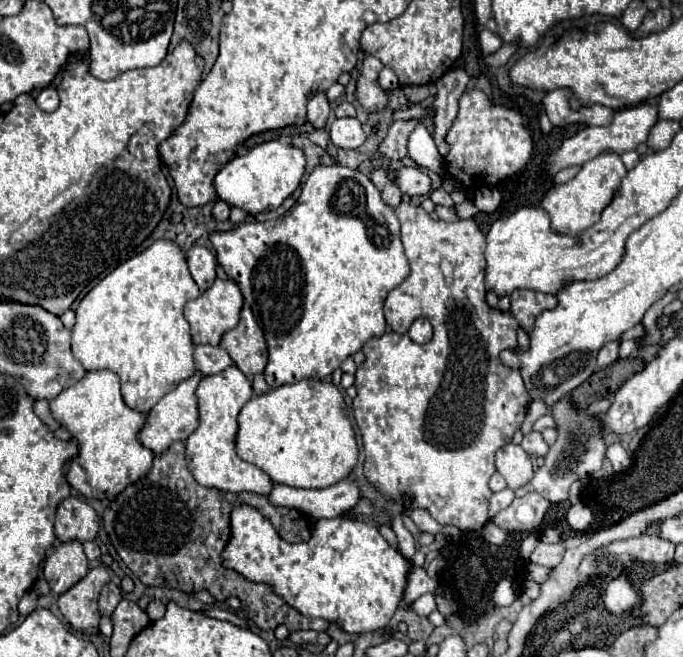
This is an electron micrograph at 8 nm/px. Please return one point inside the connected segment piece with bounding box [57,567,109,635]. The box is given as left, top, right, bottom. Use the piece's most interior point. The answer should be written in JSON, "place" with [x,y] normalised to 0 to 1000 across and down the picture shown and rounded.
{"place":[116,922]}

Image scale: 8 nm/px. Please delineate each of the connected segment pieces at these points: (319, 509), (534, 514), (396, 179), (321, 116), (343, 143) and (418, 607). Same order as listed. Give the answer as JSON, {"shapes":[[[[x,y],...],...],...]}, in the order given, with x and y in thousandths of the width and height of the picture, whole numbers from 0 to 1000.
{"shapes":[[[[502,729],[476,744],[432,744],[420,738],[400,738],[391,753],[397,769],[447,778],[458,790],[485,790],[508,781],[526,763],[526,741],[514,729]]],[[[772,750],[766,756],[754,756],[751,766],[722,784],[716,796],[725,796],[739,808],[783,808],[792,799],[804,769],[807,766],[795,753]]],[[[584,254],[572,263],[572,275],[590,297],[625,297],[631,291],[631,272],[611,254]]],[[[476,142],[458,145],[449,160],[449,184],[458,187],[461,196],[473,196],[479,190],[479,178],[482,178],[482,154]]],[[[505,178],[505,181],[490,181],[485,187],[485,215],[488,221],[499,227],[526,227],[537,205],[529,196],[529,187],[523,181]]],[[[625,903],[625,906],[616,906],[611,915],[605,915],[602,918],[602,930],[608,930],[611,936],[616,936],[616,939],[625,939],[631,930],[637,930],[640,927],[640,921],[637,921],[637,909],[631,906],[631,903]]]]}

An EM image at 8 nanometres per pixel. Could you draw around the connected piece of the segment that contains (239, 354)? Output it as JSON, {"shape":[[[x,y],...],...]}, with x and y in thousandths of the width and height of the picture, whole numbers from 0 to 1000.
{"shape":[[[356,467],[350,495],[327,510],[321,528],[338,540],[359,571],[385,568],[391,556],[391,522],[365,467]]]}

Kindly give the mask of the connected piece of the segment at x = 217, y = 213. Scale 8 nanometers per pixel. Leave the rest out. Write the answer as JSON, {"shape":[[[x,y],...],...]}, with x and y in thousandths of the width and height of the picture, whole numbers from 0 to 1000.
{"shape":[[[318,306],[309,318],[309,327],[318,333],[318,336],[332,336],[335,333],[335,324],[338,324],[338,315],[329,309],[329,306]]]}

